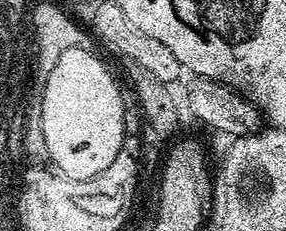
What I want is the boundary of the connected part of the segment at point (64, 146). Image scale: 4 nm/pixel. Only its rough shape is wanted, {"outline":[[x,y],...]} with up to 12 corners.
{"outline":[[92,49],[42,92],[43,147],[70,180],[125,148],[125,99]]}

